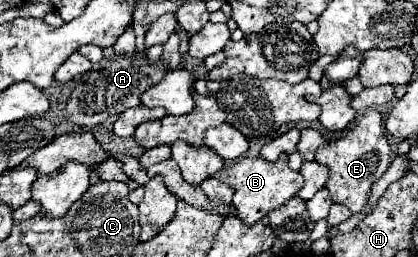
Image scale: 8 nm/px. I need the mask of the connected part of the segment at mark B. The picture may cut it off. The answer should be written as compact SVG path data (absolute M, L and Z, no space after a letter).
M281 153L277 161L265 161L263 157L243 157L239 161L235 161L233 165L221 169L217 173L217 177L235 189L233 195L233 205L237 209L237 217L245 223L245 225L253 225L257 221L261 221L269 211L273 211L275 207L281 207L285 201L289 201L291 197L297 195L297 191L303 187L303 177L301 173L295 173L289 169L287 163L287 155Z

